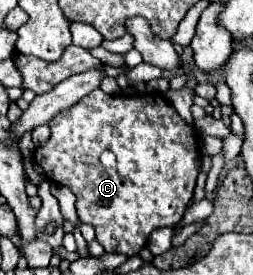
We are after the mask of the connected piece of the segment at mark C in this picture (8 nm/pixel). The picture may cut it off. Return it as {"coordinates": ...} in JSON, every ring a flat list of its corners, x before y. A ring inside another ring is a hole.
{"coordinates":[[97,89,93,93,89,93,85,99,81,99,79,103,75,103,73,107,57,113,49,123,49,129,51,129,51,137,45,145,37,147,35,149,35,163,43,167,45,175,49,181,55,181,55,183,61,183,61,185,67,185,75,197,77,197,77,215,83,223,89,223,95,227,95,235,97,235,97,241,103,245,103,249,107,253,123,253,127,257,133,257,133,255,139,255,139,251,147,245,147,239,151,235,151,231,159,229,159,227,175,227,185,209,189,207,191,199,193,199,193,189,195,189,195,181,197,181,197,175,199,175,199,155,201,155,201,149,199,149,199,133,195,131,193,125,185,123,177,111,173,111,173,107,169,107,169,101,163,97,163,95,157,95,157,93,147,93,147,95,107,95,105,91],[111,153,115,161,105,161,103,157]]}

